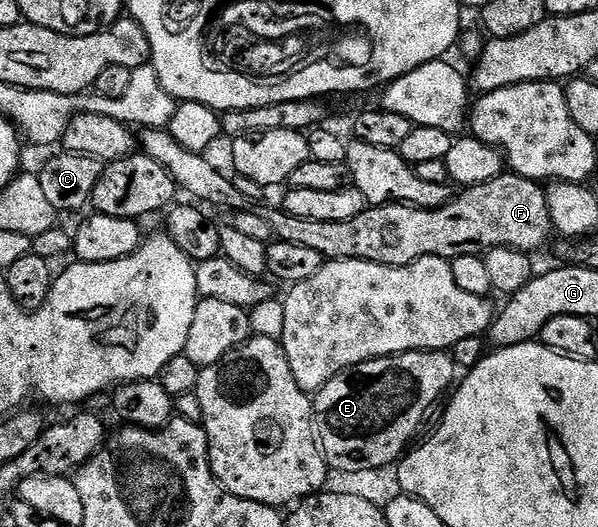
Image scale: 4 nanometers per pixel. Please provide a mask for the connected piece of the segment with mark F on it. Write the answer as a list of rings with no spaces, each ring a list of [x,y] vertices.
[[[505,172],[497,176],[489,184],[477,184],[458,191],[450,202],[435,210],[425,210],[422,206],[368,206],[361,216],[353,216],[353,220],[344,222],[326,222],[325,220],[297,220],[297,216],[289,216],[282,209],[275,208],[265,214],[272,235],[278,241],[289,244],[302,244],[305,248],[313,248],[313,252],[321,252],[324,260],[337,258],[356,258],[366,262],[376,262],[382,266],[407,266],[429,256],[453,259],[457,256],[480,256],[493,248],[511,248],[531,254],[539,250],[550,238],[553,238],[553,227],[549,216],[549,204],[544,187],[528,178],[518,178],[516,174]]]

